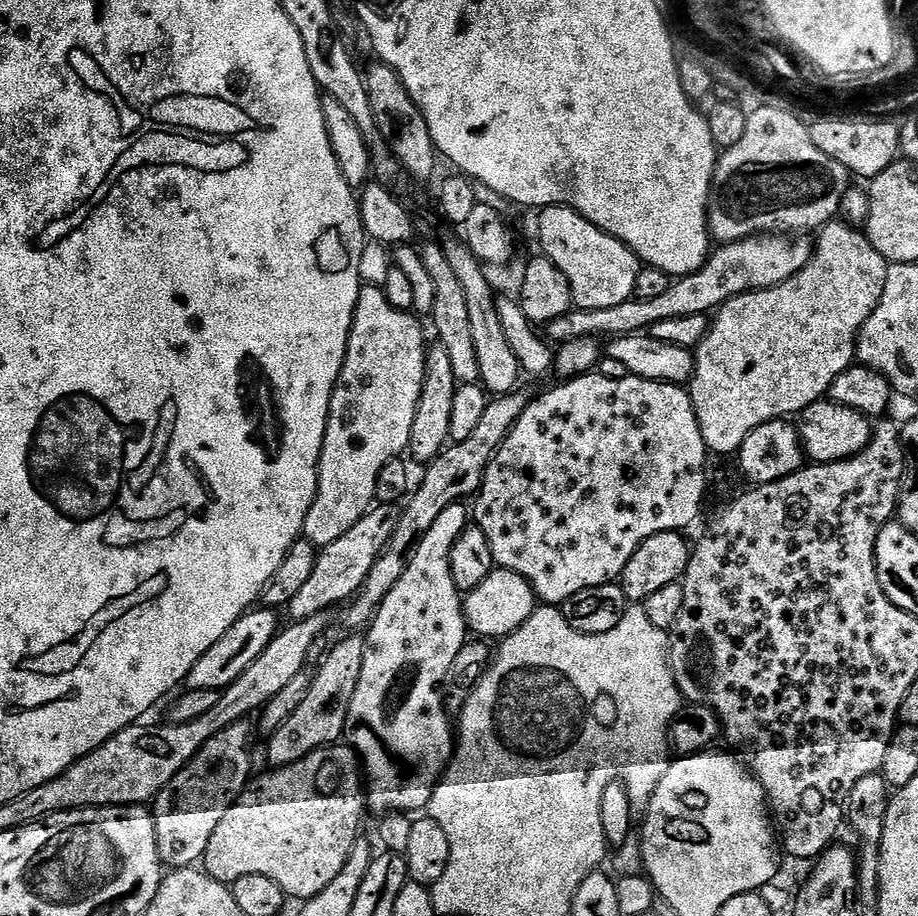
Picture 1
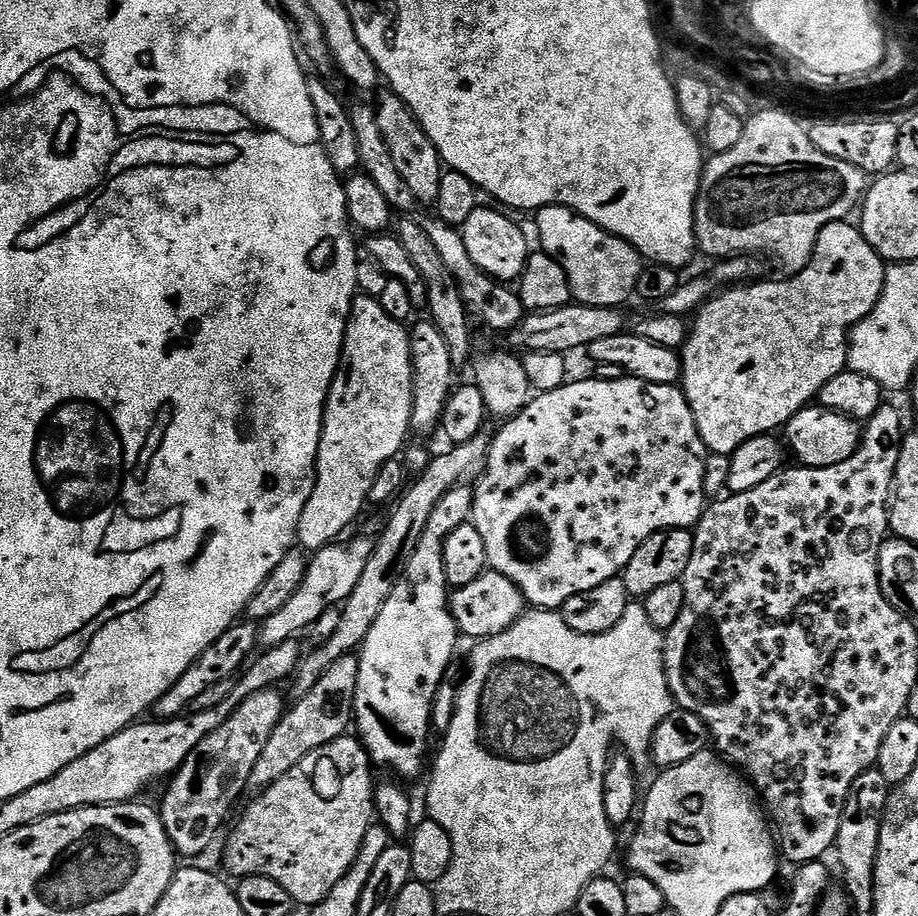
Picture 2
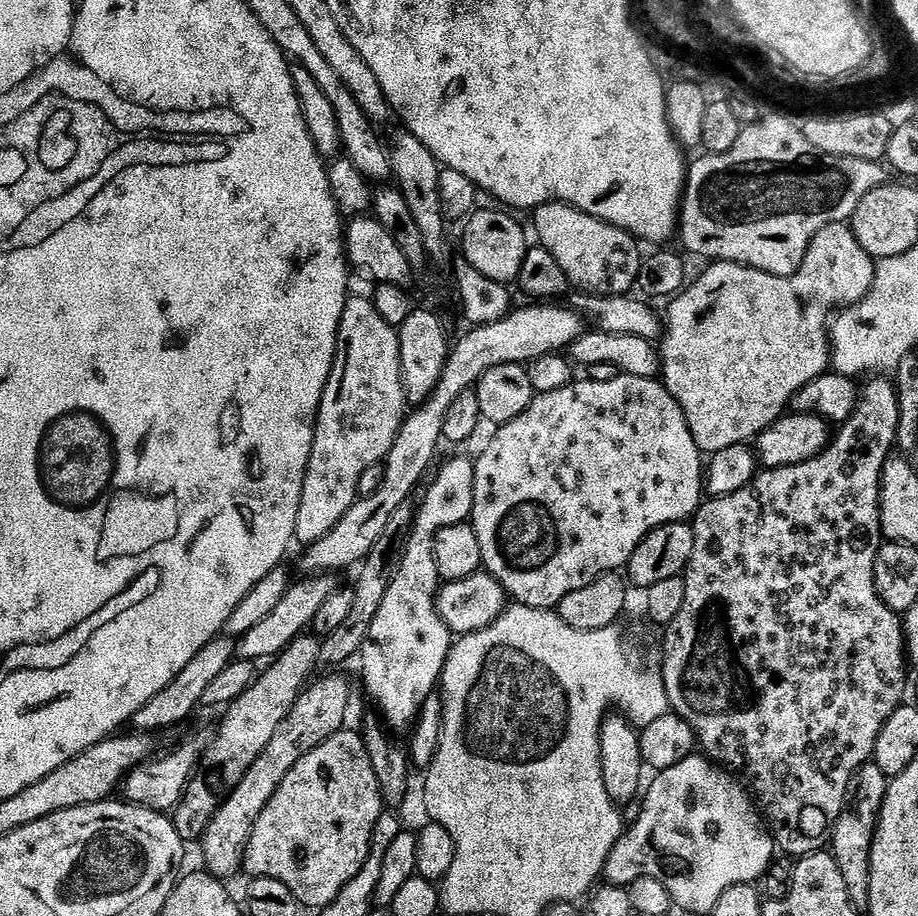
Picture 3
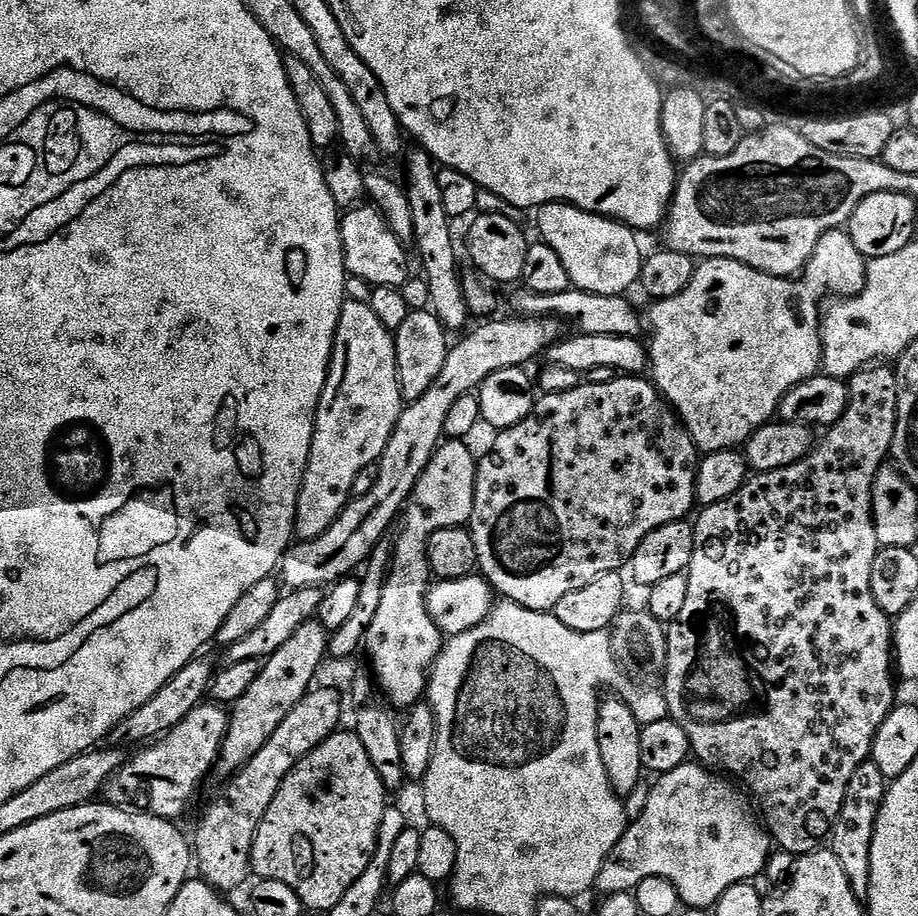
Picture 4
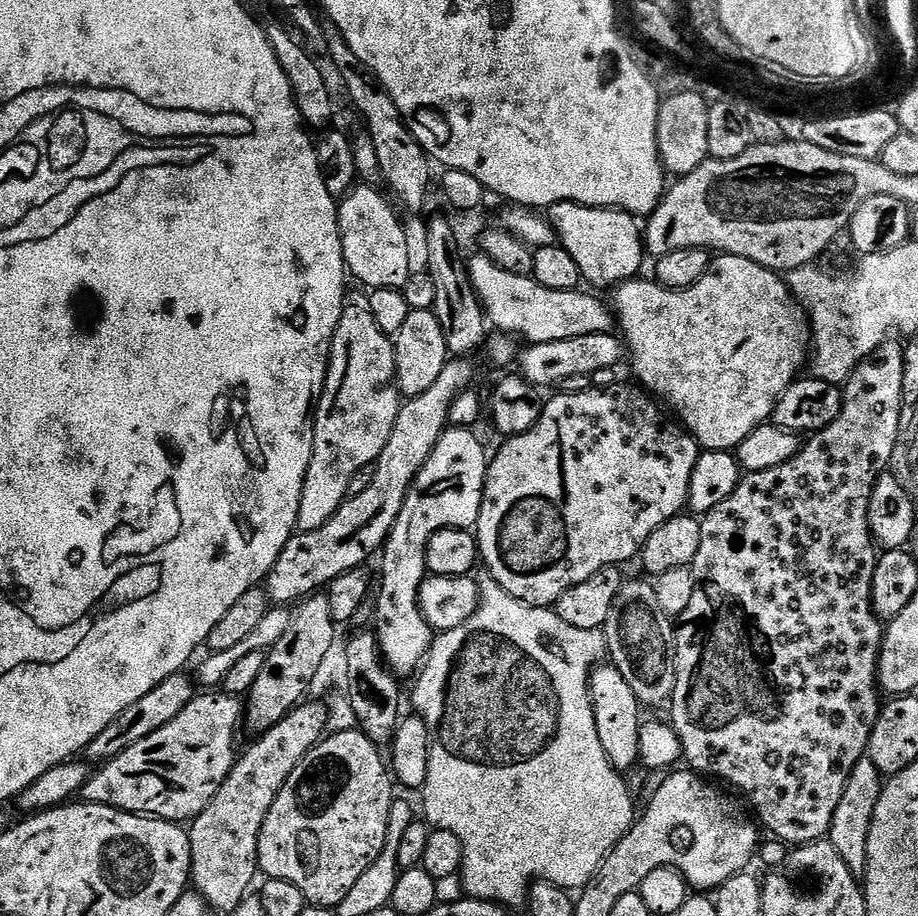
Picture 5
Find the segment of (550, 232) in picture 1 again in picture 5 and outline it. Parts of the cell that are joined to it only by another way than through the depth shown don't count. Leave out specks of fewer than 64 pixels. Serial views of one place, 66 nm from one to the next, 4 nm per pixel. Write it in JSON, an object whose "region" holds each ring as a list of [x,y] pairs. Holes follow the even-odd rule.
{"region":[[[567,200],[553,204],[547,209],[546,217],[556,232],[560,247],[574,258],[581,277],[587,283],[589,280],[596,288],[611,289],[641,275],[640,267],[646,261],[644,238],[637,217],[629,212],[621,212],[619,208],[591,208]]]}

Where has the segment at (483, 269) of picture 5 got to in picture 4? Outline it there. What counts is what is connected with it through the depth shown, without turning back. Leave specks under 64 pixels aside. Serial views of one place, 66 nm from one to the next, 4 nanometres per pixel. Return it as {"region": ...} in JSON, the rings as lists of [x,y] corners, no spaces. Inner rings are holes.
{"region":[[[522,288],[510,300],[517,315],[554,316],[562,320],[566,318],[578,324],[578,330],[590,335],[614,335],[620,337],[638,338],[646,330],[637,310],[624,296],[592,295],[580,289],[568,289],[562,294],[538,294],[529,288]]]}

